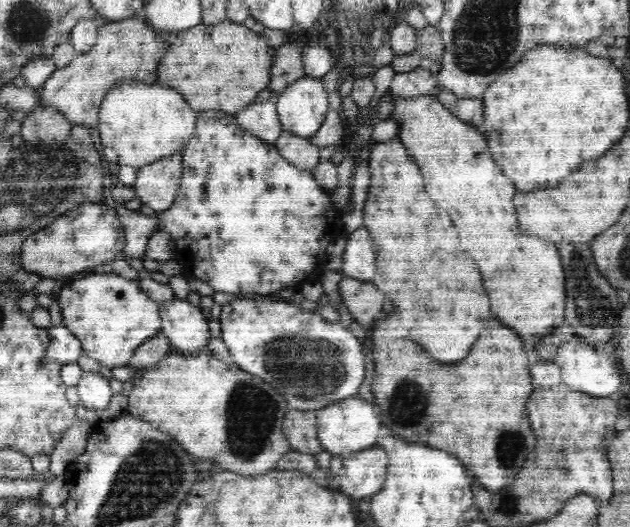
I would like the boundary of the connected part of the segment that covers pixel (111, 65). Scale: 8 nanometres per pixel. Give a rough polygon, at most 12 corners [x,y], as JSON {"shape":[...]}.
{"shape":[[100,24],[93,48],[43,84],[38,105],[97,128],[117,81],[158,82],[167,33]]}

